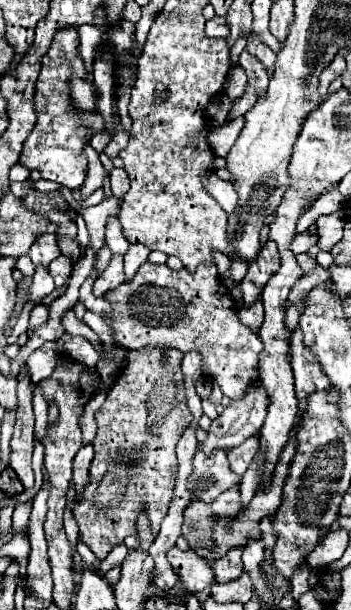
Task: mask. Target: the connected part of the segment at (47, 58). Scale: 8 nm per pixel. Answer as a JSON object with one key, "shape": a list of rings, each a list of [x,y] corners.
{"shape":[[[63,28],[63,30],[59,30],[55,34],[49,52],[43,56],[39,80],[35,84],[35,94],[33,94],[33,108],[35,108],[35,114],[37,114],[37,124],[35,124],[33,132],[29,134],[29,138],[23,144],[23,152],[21,152],[19,162],[23,166],[27,166],[29,170],[39,170],[41,178],[45,178],[45,180],[53,180],[53,182],[57,182],[61,186],[77,190],[83,184],[85,174],[87,174],[87,158],[83,156],[83,144],[95,132],[103,130],[103,120],[99,118],[97,108],[95,108],[95,112],[81,114],[81,116],[77,112],[73,112],[73,104],[71,104],[71,96],[69,96],[69,86],[67,86],[67,80],[71,76],[85,76],[85,66],[83,66],[81,58],[77,56],[77,28]]]}

